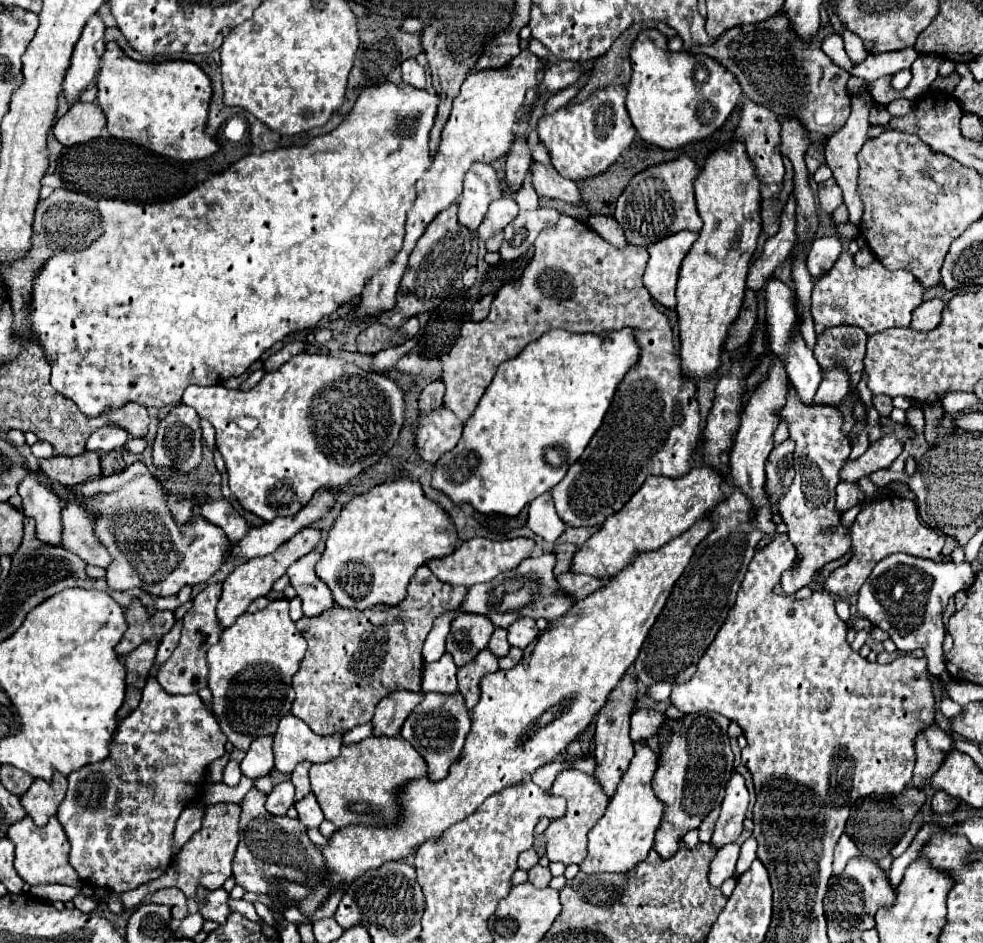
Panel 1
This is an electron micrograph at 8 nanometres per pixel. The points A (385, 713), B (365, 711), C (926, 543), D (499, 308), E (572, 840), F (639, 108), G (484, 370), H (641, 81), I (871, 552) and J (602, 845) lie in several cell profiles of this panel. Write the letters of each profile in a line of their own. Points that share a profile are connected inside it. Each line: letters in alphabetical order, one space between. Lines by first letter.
A
B
C I
D G
E
F H
J

